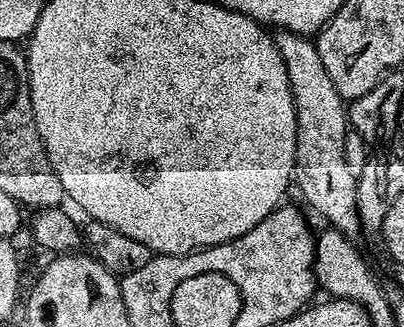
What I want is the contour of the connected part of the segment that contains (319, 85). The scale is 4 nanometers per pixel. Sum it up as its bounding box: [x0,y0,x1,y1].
[273,29,363,238]

